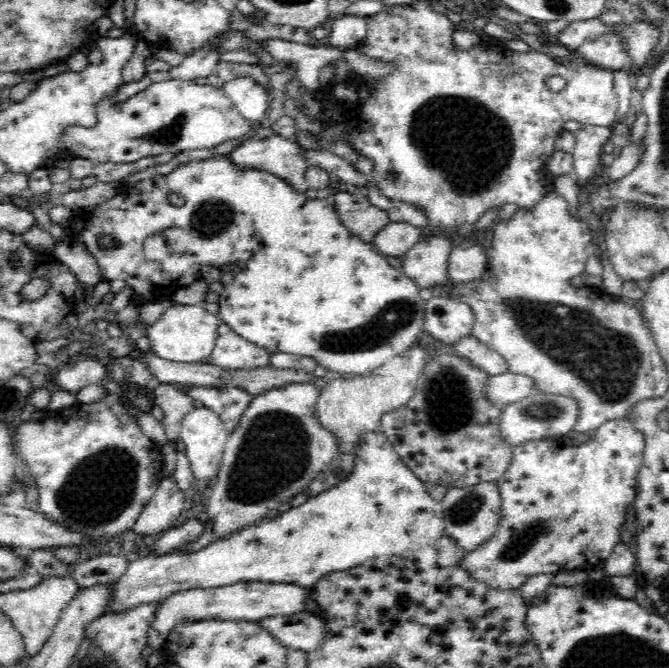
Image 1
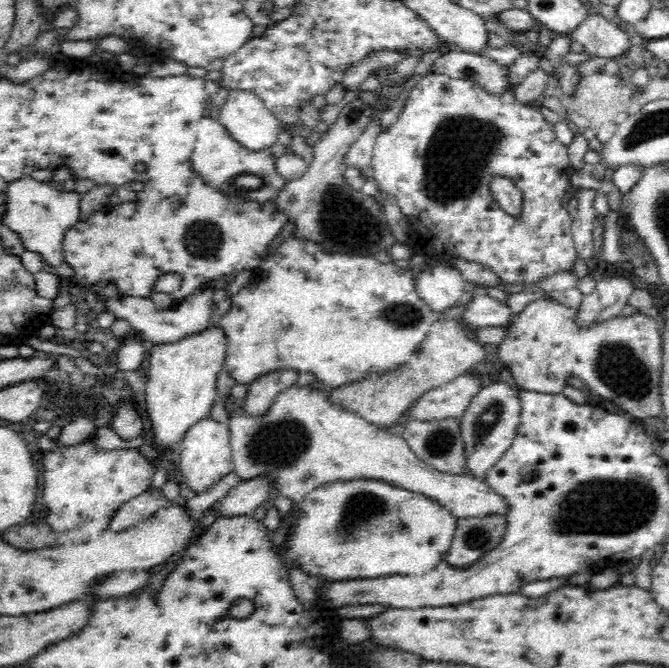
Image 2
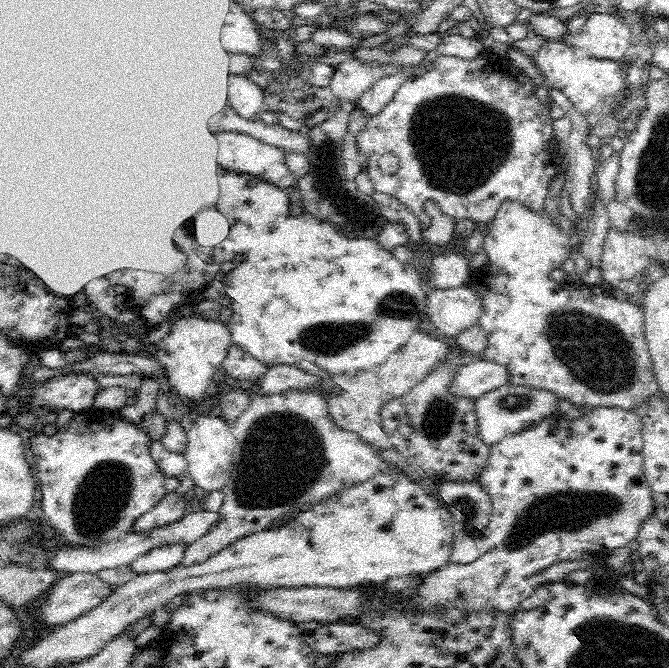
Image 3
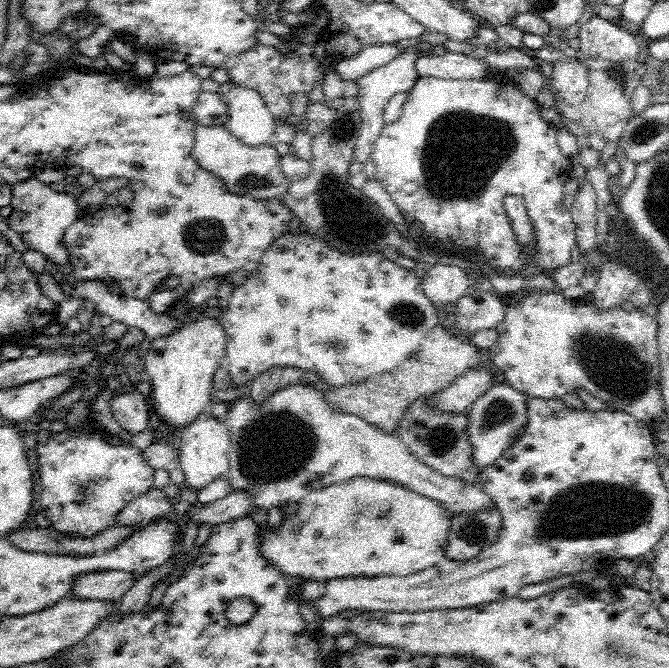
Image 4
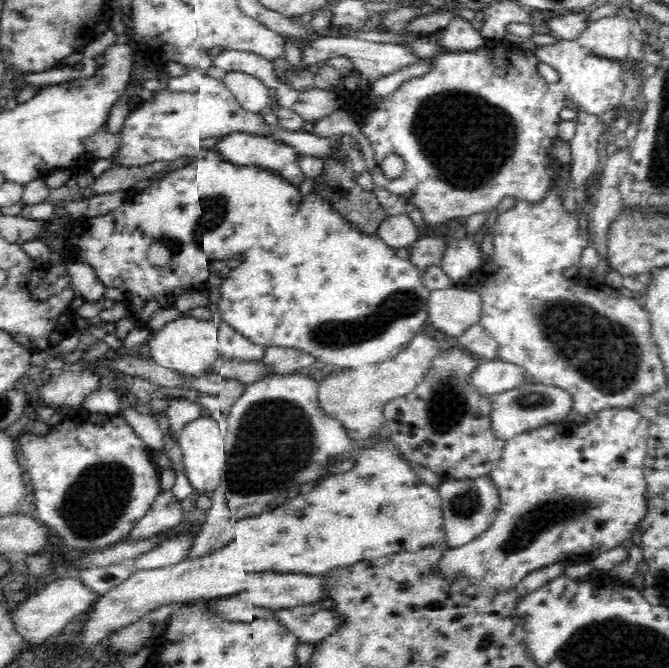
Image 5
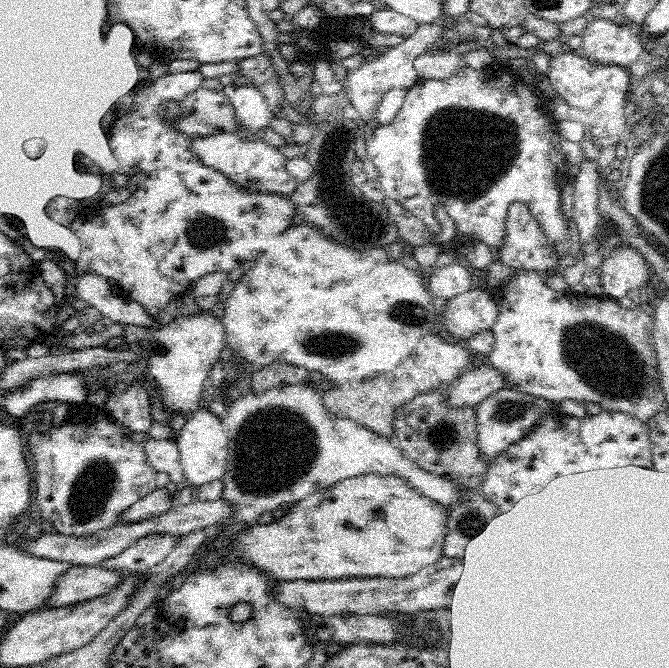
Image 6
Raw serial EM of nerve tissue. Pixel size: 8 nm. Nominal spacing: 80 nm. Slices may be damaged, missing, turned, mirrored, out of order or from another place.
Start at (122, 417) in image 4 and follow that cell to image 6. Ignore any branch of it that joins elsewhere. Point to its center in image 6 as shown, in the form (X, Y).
(132, 409)

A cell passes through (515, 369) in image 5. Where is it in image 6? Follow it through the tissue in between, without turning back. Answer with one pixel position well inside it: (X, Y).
(471, 388)

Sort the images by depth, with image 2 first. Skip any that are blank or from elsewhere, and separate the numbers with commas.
2, 4, 6, 3, 5, 1

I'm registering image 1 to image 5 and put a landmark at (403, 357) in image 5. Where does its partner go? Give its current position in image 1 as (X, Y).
(404, 366)

